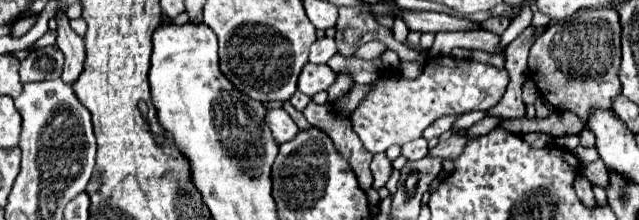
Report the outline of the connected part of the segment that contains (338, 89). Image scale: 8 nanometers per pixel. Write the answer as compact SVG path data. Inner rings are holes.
M337 74L335 84L327 90L327 92L329 92L329 100L337 100L337 98L341 98L343 94L349 92L351 86L353 86L353 80L351 80L349 76L345 76L345 74Z

